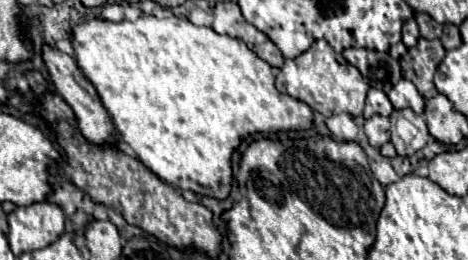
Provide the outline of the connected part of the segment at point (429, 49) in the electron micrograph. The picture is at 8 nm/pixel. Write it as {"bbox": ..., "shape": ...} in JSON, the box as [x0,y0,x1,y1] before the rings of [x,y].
{"bbox":[405,38,445,100],"shape":[[[419,38],[419,44],[409,50],[409,64],[411,64],[413,76],[405,76],[405,78],[409,78],[417,86],[417,90],[425,100],[439,94],[437,88],[433,86],[433,76],[443,56],[445,56],[445,48],[437,38],[435,40]]]}

